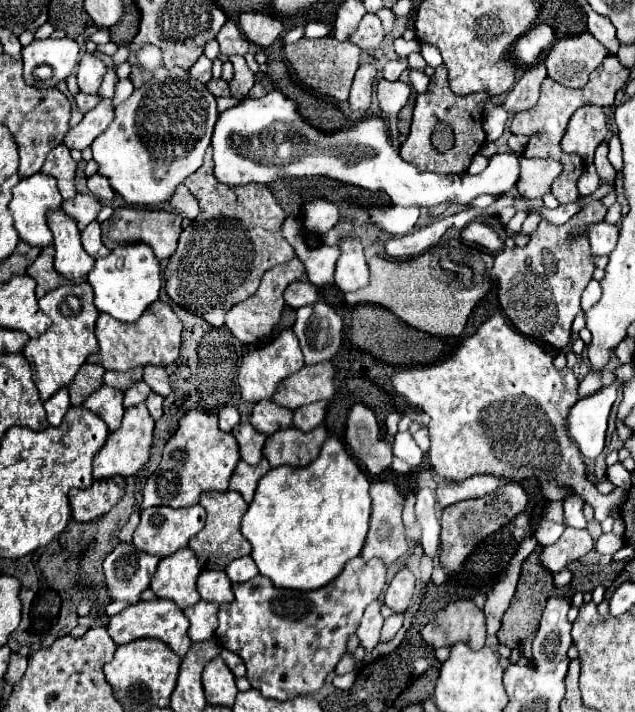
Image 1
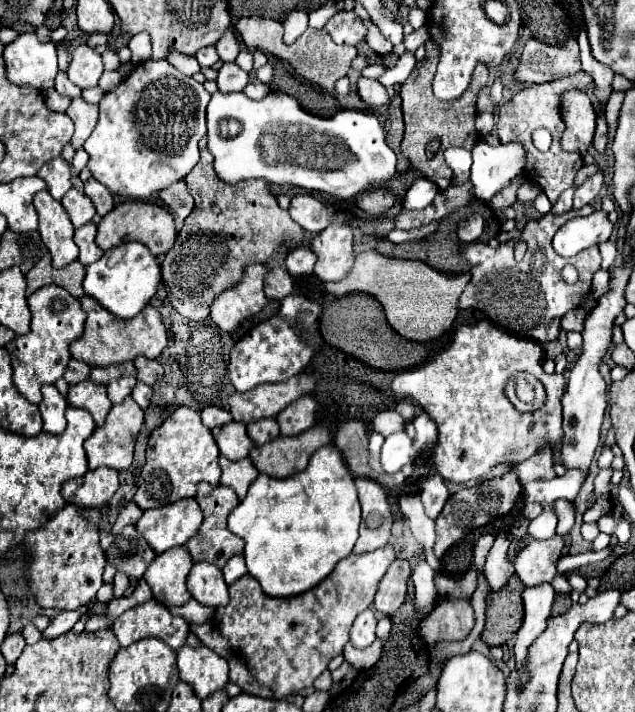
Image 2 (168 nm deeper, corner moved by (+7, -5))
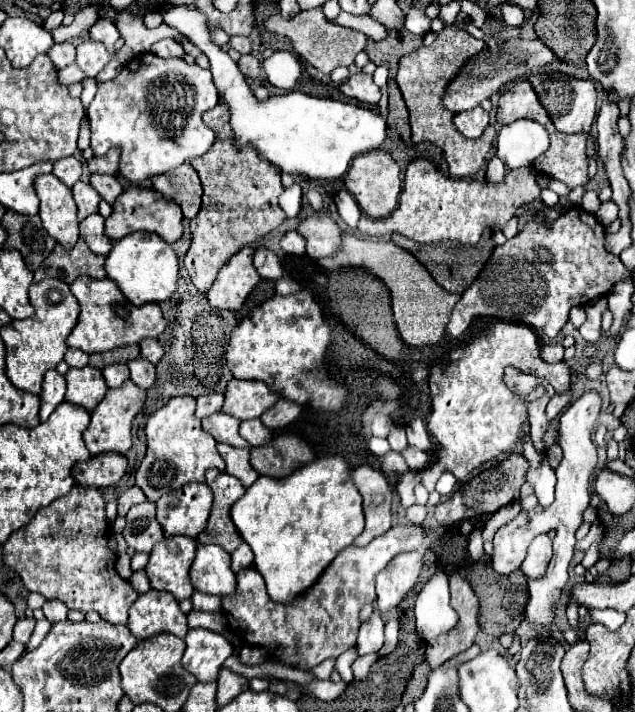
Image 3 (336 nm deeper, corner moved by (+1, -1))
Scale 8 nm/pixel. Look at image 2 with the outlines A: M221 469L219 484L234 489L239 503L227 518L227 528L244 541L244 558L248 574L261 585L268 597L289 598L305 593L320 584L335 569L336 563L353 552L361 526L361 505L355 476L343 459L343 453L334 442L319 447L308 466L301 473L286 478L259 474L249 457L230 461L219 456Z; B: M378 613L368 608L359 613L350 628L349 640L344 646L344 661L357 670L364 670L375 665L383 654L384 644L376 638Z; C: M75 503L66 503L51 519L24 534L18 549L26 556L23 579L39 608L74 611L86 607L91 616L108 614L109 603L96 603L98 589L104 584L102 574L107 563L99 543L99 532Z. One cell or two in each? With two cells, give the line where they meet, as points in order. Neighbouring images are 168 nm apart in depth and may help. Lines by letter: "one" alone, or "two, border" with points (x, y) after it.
A: two, border (259, 474), (249, 485), (243, 498), (239, 500)
B: two, border (348, 640), (361, 649), (366, 648), (376, 640)
C: one

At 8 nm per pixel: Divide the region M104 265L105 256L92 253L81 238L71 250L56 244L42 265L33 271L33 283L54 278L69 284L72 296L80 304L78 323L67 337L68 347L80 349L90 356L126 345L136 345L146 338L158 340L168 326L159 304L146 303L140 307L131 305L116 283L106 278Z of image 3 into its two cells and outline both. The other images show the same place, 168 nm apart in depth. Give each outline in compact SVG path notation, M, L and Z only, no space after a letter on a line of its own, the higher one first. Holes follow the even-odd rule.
M82 238L71 250L56 244L42 265L33 271L33 283L54 278L63 281L63 283L71 284L82 276L105 279L104 265L105 256L92 253Z
M82 276L69 284L69 287L81 310L76 327L67 337L66 343L71 349L80 349L90 356L126 345L136 345L146 338L158 340L165 333L168 322L159 304L146 303L140 307L131 305L114 281Z

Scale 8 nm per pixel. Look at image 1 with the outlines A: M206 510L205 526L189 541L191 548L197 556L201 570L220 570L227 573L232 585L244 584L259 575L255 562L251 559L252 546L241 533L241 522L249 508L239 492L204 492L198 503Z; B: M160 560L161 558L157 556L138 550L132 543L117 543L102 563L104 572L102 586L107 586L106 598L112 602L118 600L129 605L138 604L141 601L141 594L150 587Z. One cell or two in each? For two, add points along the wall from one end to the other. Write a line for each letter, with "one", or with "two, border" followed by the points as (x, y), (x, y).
A: two, border (249, 555), (236, 557), (224, 570)
B: one

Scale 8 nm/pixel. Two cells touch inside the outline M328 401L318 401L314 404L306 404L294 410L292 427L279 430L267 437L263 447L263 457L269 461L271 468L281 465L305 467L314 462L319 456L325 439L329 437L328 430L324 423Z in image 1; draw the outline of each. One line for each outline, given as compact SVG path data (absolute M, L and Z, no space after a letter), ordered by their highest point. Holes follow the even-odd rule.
M318 401L294 410L292 427L303 432L312 432L324 423L326 407L328 407L328 401Z
M324 424L312 432L303 432L294 427L279 430L267 437L263 457L269 461L271 468L281 465L305 467L319 456L327 437L328 430Z

